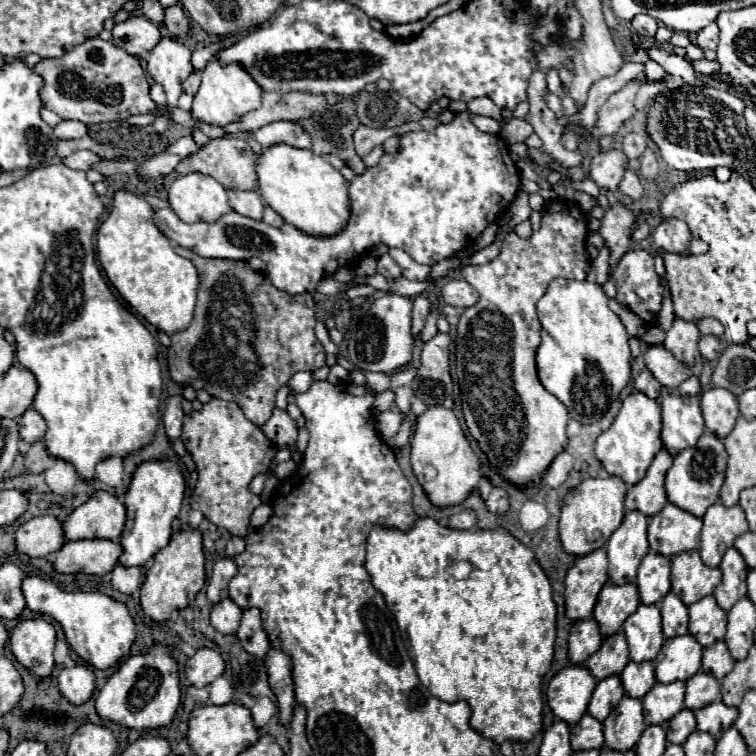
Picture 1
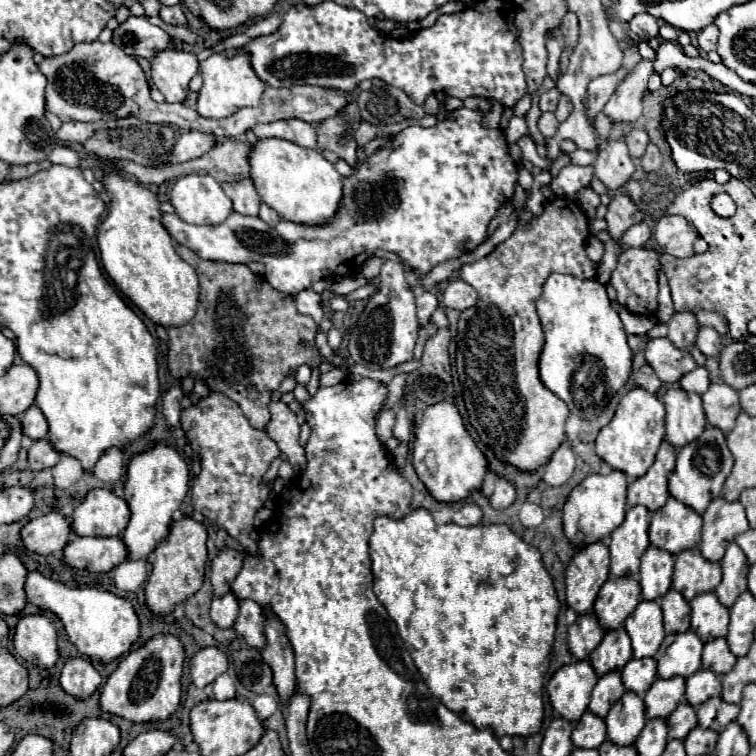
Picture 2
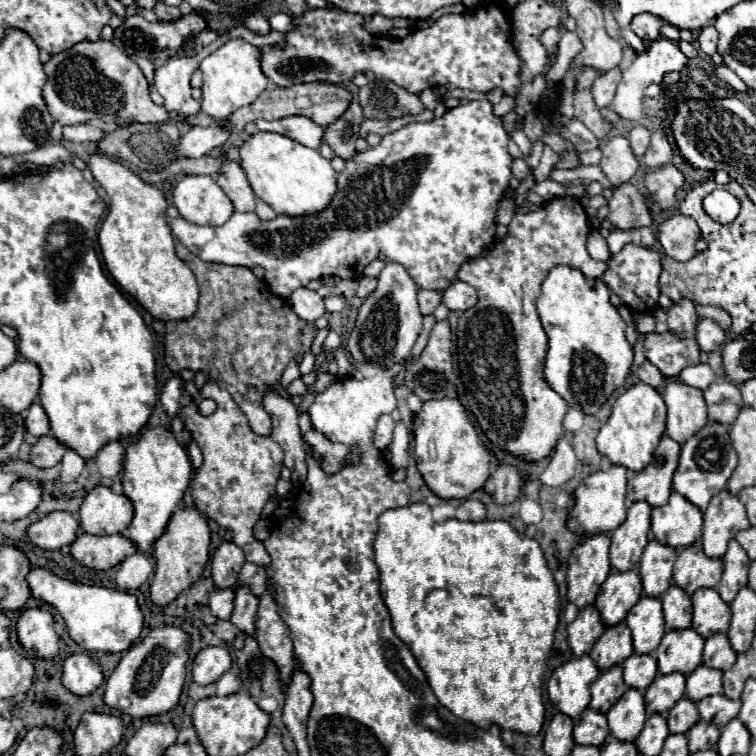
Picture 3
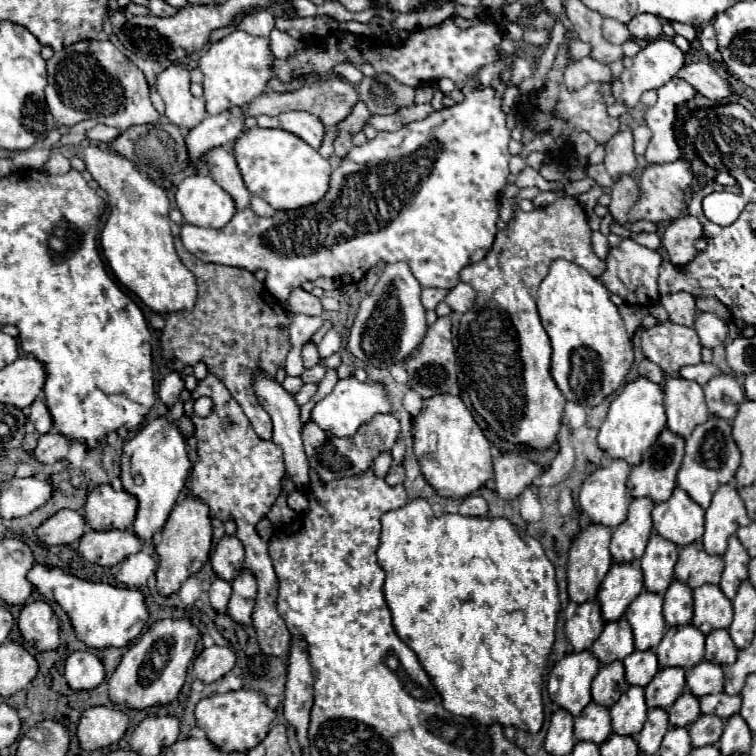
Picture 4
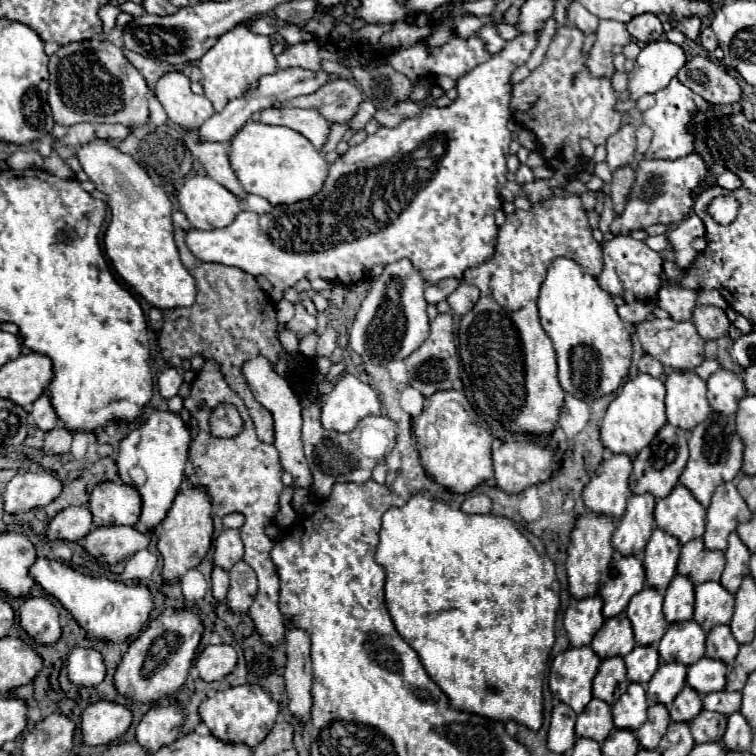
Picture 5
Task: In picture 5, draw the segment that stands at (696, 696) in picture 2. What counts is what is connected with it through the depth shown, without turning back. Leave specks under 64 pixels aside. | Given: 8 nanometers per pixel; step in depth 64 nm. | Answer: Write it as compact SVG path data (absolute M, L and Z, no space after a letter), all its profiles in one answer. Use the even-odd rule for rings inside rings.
M700 658L696 664L688 666L686 684L694 688L700 696L724 690L726 684L726 664L722 660Z

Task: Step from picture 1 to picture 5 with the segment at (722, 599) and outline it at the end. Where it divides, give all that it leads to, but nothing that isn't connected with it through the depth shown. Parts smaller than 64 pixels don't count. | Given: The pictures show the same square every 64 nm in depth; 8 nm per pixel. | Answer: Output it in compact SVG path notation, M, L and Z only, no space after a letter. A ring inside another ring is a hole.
M732 532L728 538L728 548L726 548L726 568L720 580L720 584L730 594L736 594L744 576L748 576L748 560L750 560L748 548L742 544L738 534Z

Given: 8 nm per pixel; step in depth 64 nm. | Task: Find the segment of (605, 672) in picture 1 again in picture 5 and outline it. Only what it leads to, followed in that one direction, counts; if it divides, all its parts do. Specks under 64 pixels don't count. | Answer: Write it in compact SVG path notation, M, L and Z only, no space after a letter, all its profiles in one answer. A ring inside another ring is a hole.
M626 614L604 620L604 626L594 636L590 646L602 660L612 656L626 656L636 646L632 624Z

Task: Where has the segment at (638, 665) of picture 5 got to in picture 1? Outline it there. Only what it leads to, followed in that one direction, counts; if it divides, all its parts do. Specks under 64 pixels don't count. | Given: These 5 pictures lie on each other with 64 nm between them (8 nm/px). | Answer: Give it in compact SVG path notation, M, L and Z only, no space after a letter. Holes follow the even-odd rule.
M628 662L620 674L620 680L628 696L644 698L646 692L656 684L654 662Z

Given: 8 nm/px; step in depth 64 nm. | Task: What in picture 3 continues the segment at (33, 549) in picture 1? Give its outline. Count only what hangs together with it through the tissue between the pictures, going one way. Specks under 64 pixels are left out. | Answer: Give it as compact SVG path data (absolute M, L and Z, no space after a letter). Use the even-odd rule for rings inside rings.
M50 512L38 522L30 524L28 538L34 546L42 550L60 550L62 546L70 546L78 534L78 520L68 512Z

